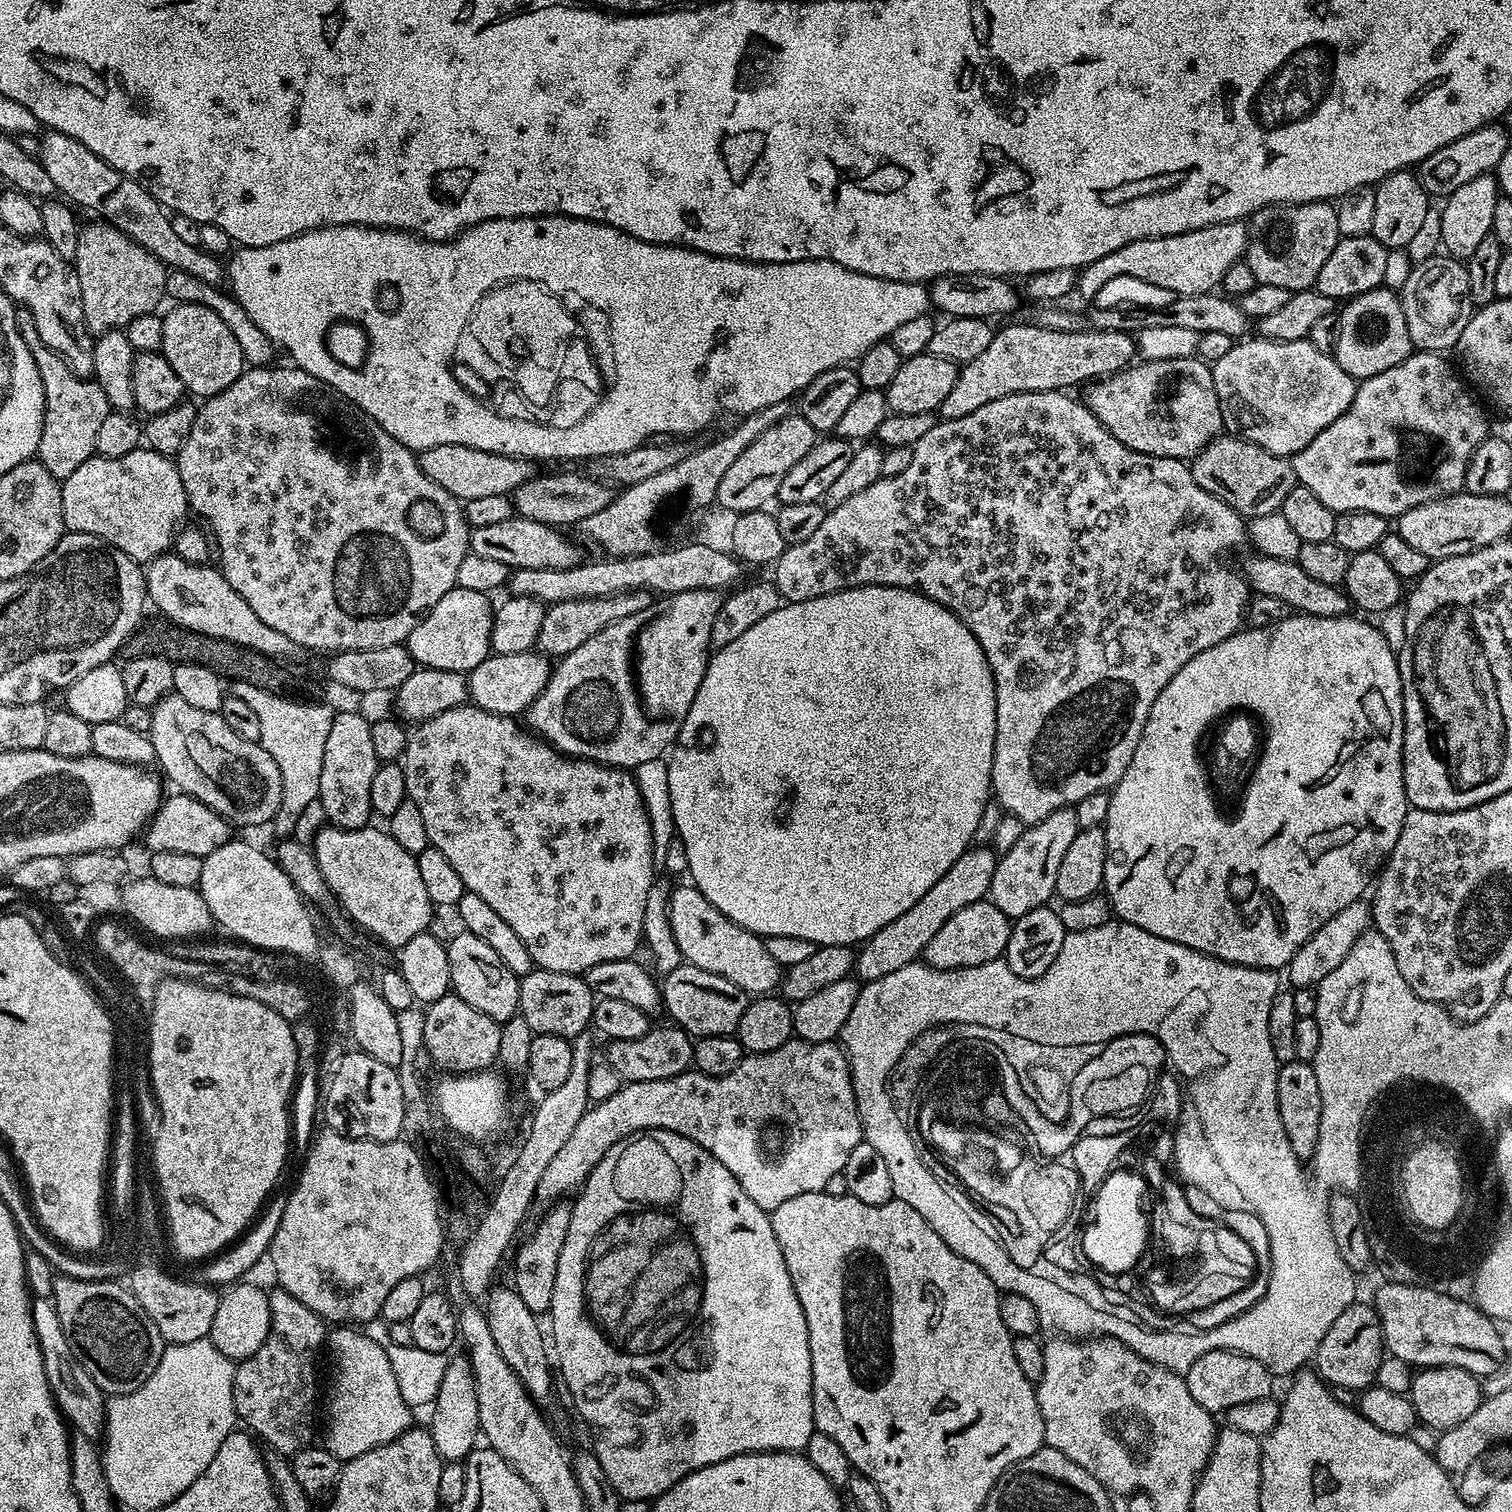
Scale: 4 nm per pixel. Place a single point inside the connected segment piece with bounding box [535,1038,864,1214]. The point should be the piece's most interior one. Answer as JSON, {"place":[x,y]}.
{"place":[783,1122]}

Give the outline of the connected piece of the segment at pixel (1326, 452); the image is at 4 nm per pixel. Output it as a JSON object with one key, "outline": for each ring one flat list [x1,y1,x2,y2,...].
{"outline":[[1416,350,1406,357,1404,361,1390,366,1390,370,1382,370,1382,374,1359,381,1356,386,1356,393,1348,409,1334,422,1330,422,1330,426,1326,426,1326,430,1322,430,1322,434,1318,434,1318,438,1314,438,1314,442,1310,442,1310,446,1298,450,1295,456,1291,457,1292,469,1299,487,1312,491,1324,505,1330,506,1330,510,1334,513,1366,510,1372,514,1389,518,1406,514,1406,510,1410,510,1419,504,1434,502,1435,500,1440,500,1443,496,1452,496,1455,492,1461,491,1465,487,1464,479,1467,476,1468,465,1472,461,1472,455,1476,447,1489,437,1490,429,1488,429,1488,416,1484,413,1483,406,1472,397,1473,389,1465,383,1459,371,1456,373,1452,369,1452,364,1447,360,1448,358,1447,355,1438,352]]}

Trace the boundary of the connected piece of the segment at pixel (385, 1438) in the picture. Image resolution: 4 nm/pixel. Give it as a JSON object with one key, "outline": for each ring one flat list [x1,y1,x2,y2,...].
{"outline":[[336,1326,327,1333,327,1352,332,1359,332,1377,328,1380,328,1421,322,1424,322,1444,336,1460,347,1462,358,1458,358,1454,366,1454,366,1450,374,1450,413,1427,413,1409,398,1391,394,1366,390,1366,381,1341,371,1340,364,1330]]}

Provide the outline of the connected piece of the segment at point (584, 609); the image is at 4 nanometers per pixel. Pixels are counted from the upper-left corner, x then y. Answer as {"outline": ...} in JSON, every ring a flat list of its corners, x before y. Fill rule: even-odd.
{"outline":[[643,590,638,592,619,592,613,596,602,598,578,598,545,607,542,618,542,630,538,630,536,648,549,658,559,658,578,650,582,642,594,638,598,630,606,630,606,626,614,626,614,622,622,622,622,618,630,618,630,614,638,614,638,610,646,610,654,596]]}

